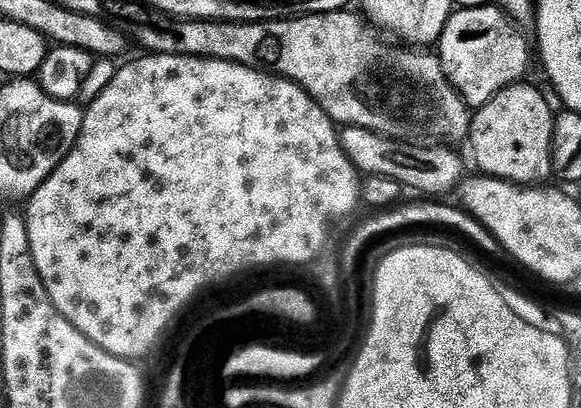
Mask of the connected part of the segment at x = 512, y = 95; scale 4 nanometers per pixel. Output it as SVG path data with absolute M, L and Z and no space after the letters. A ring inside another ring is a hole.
M525 81L515 82L513 86L505 86L503 90L496 96L492 96L492 100L488 100L488 104L477 107L473 111L470 119L470 133L468 135L468 143L470 142L470 150L474 153L474 158L478 161L478 166L483 175L491 178L500 178L503 182L513 182L515 184L542 184L547 180L546 177L551 177L554 162L550 159L550 153L554 147L554 119L556 117L555 111L550 111L550 102L537 90L534 86L526 86Z

